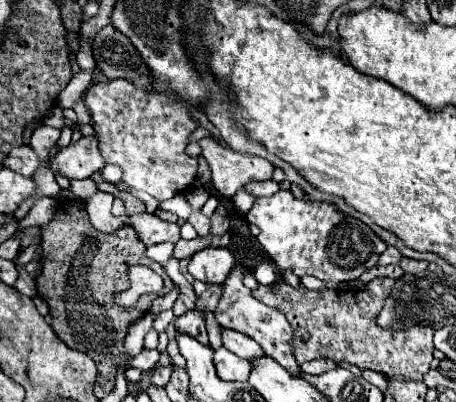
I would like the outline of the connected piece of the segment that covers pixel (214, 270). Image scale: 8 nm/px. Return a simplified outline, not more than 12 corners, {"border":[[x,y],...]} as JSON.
{"border":[[228,249],[192,255],[188,273],[208,285],[224,285],[234,269]]}

